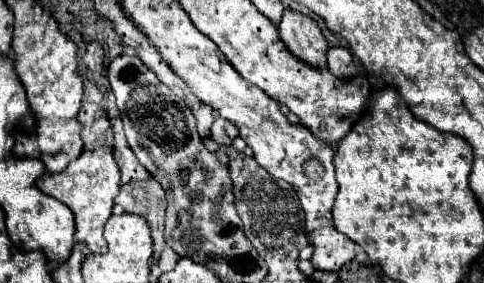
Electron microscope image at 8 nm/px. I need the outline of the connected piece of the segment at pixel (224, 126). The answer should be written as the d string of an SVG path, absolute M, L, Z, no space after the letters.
M219 117L213 127L211 127L211 141L205 141L207 149L209 151L217 151L219 143L225 145L225 143L233 143L233 139L239 135L235 123L227 123L227 119Z

